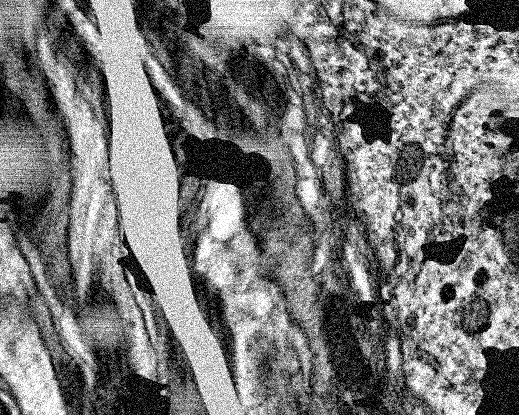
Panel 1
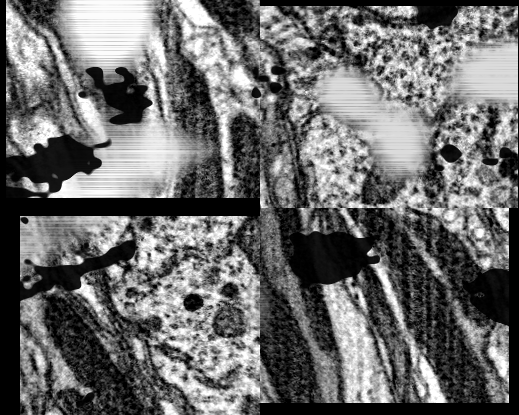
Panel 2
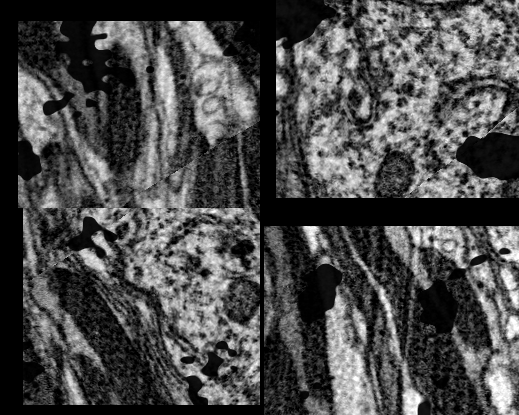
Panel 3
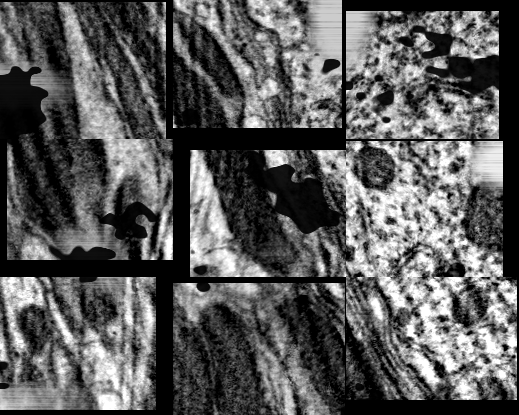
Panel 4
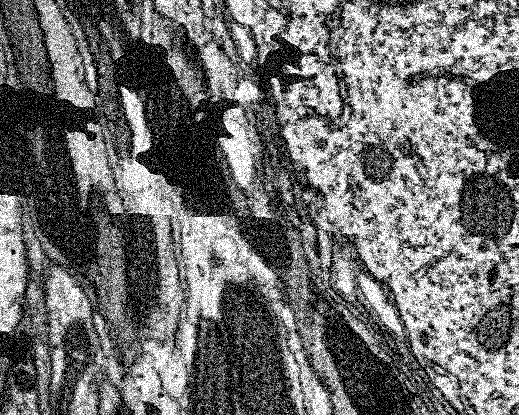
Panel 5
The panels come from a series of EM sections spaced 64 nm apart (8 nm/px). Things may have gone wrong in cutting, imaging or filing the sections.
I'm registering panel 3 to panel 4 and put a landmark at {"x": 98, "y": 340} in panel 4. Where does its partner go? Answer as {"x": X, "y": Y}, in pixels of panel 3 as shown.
{"x": 120, "y": 173}

